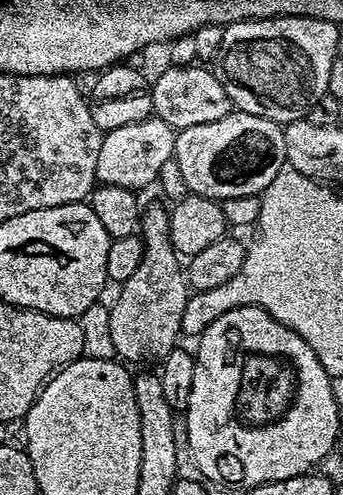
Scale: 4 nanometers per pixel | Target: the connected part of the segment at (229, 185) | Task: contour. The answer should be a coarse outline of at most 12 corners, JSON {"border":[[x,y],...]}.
{"border":[[232,110],[175,137],[192,195],[262,196],[283,127]]}

